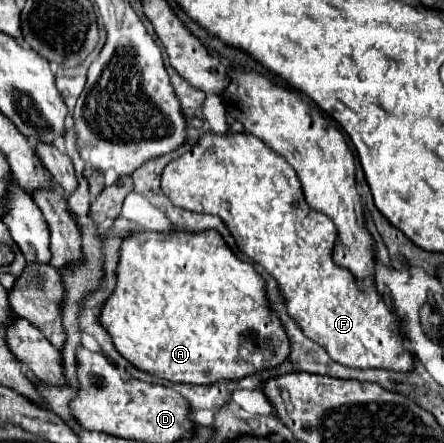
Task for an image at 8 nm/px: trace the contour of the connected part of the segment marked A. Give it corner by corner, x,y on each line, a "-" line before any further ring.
174,227
168,233
156,233
156,231
138,231
122,239
120,251
118,251
118,271
116,271
116,289
106,299
106,303
100,309
98,323
106,329
106,333
112,337
112,343
116,351
128,359
132,365
136,365
142,371
154,373
162,379
174,381
174,383
218,383
220,379
242,379
250,373
256,373
264,367
276,367
282,363
290,353
290,343
284,333
284,327
280,319
268,309
264,299
264,279
254,271
254,267
246,261
240,261
232,249
226,245
224,237
216,229
206,231
182,231
180,227

